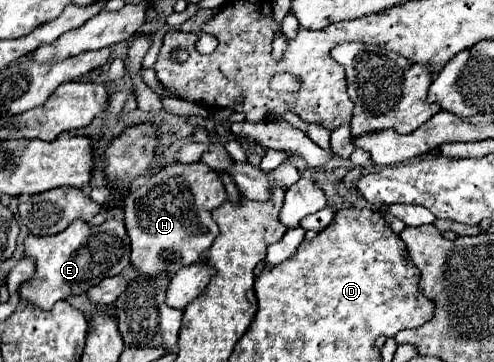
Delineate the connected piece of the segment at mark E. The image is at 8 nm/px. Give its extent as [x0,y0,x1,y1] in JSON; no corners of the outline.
[19,217,129,311]

